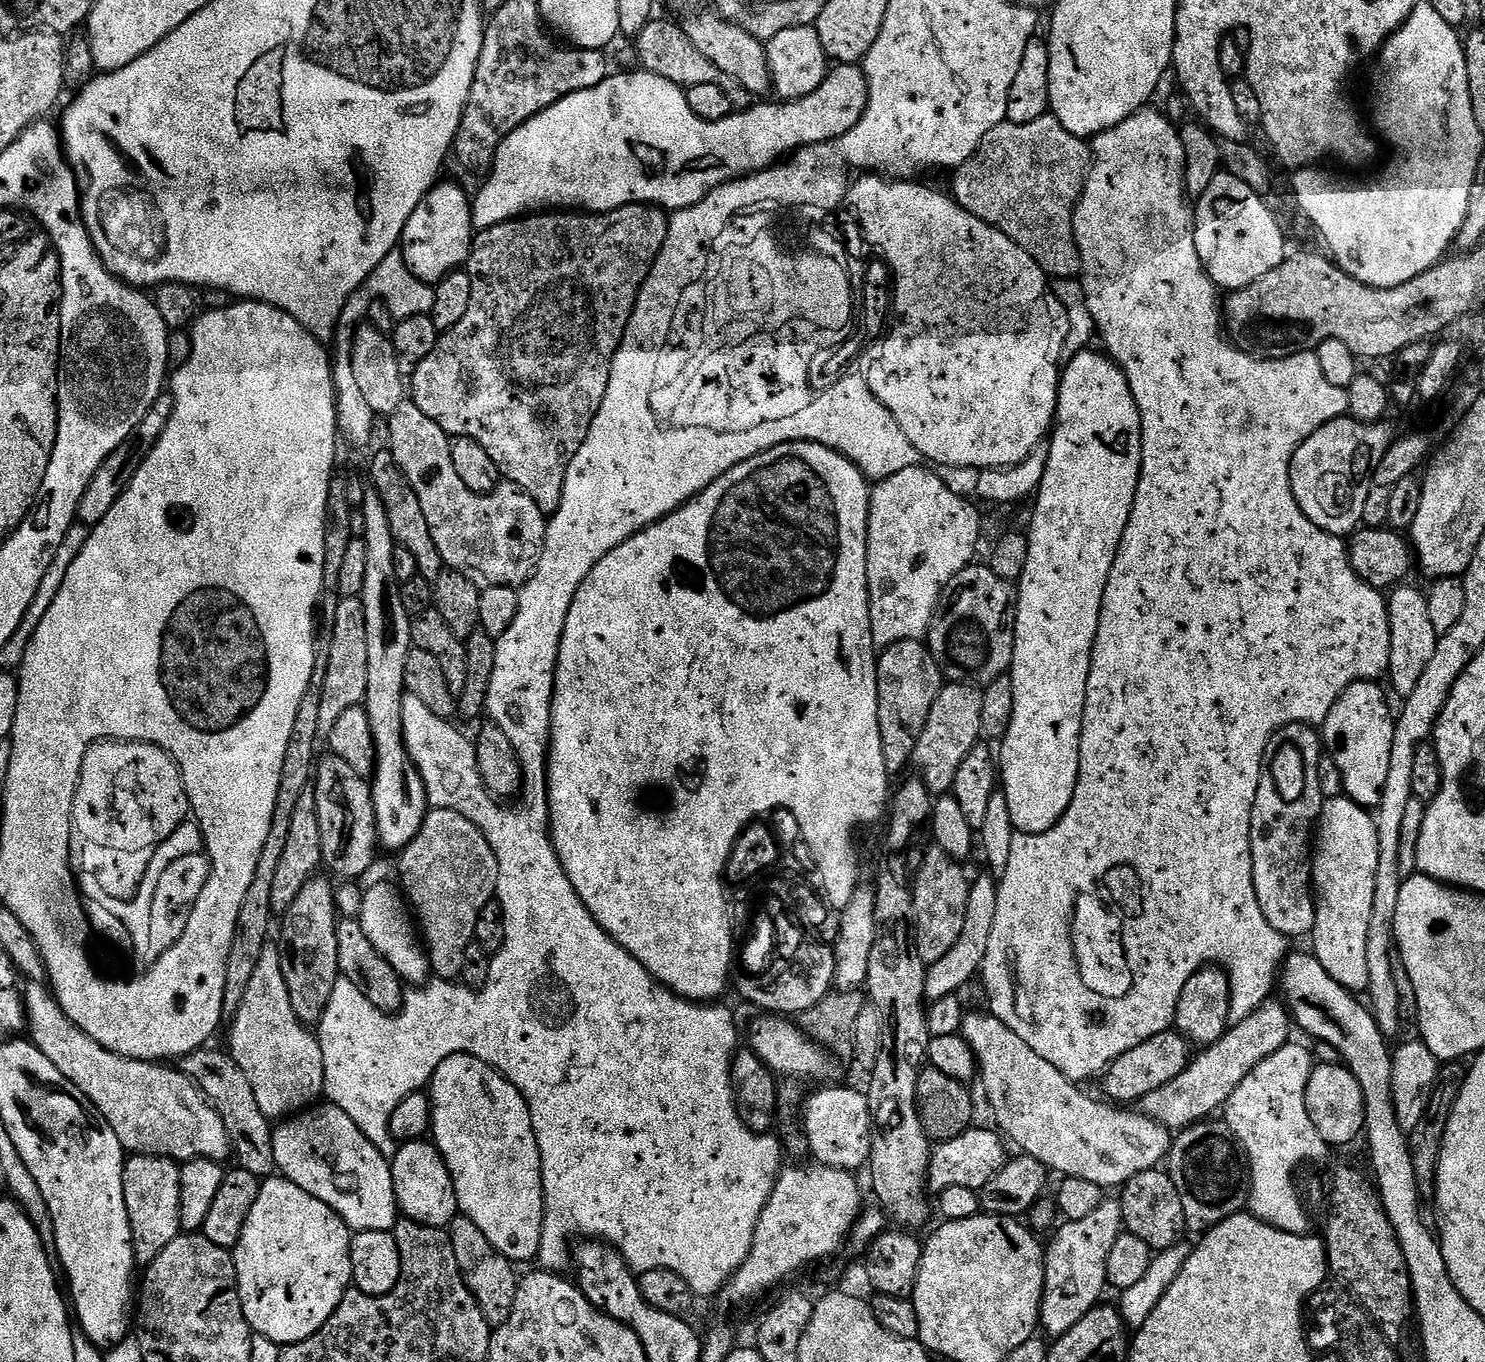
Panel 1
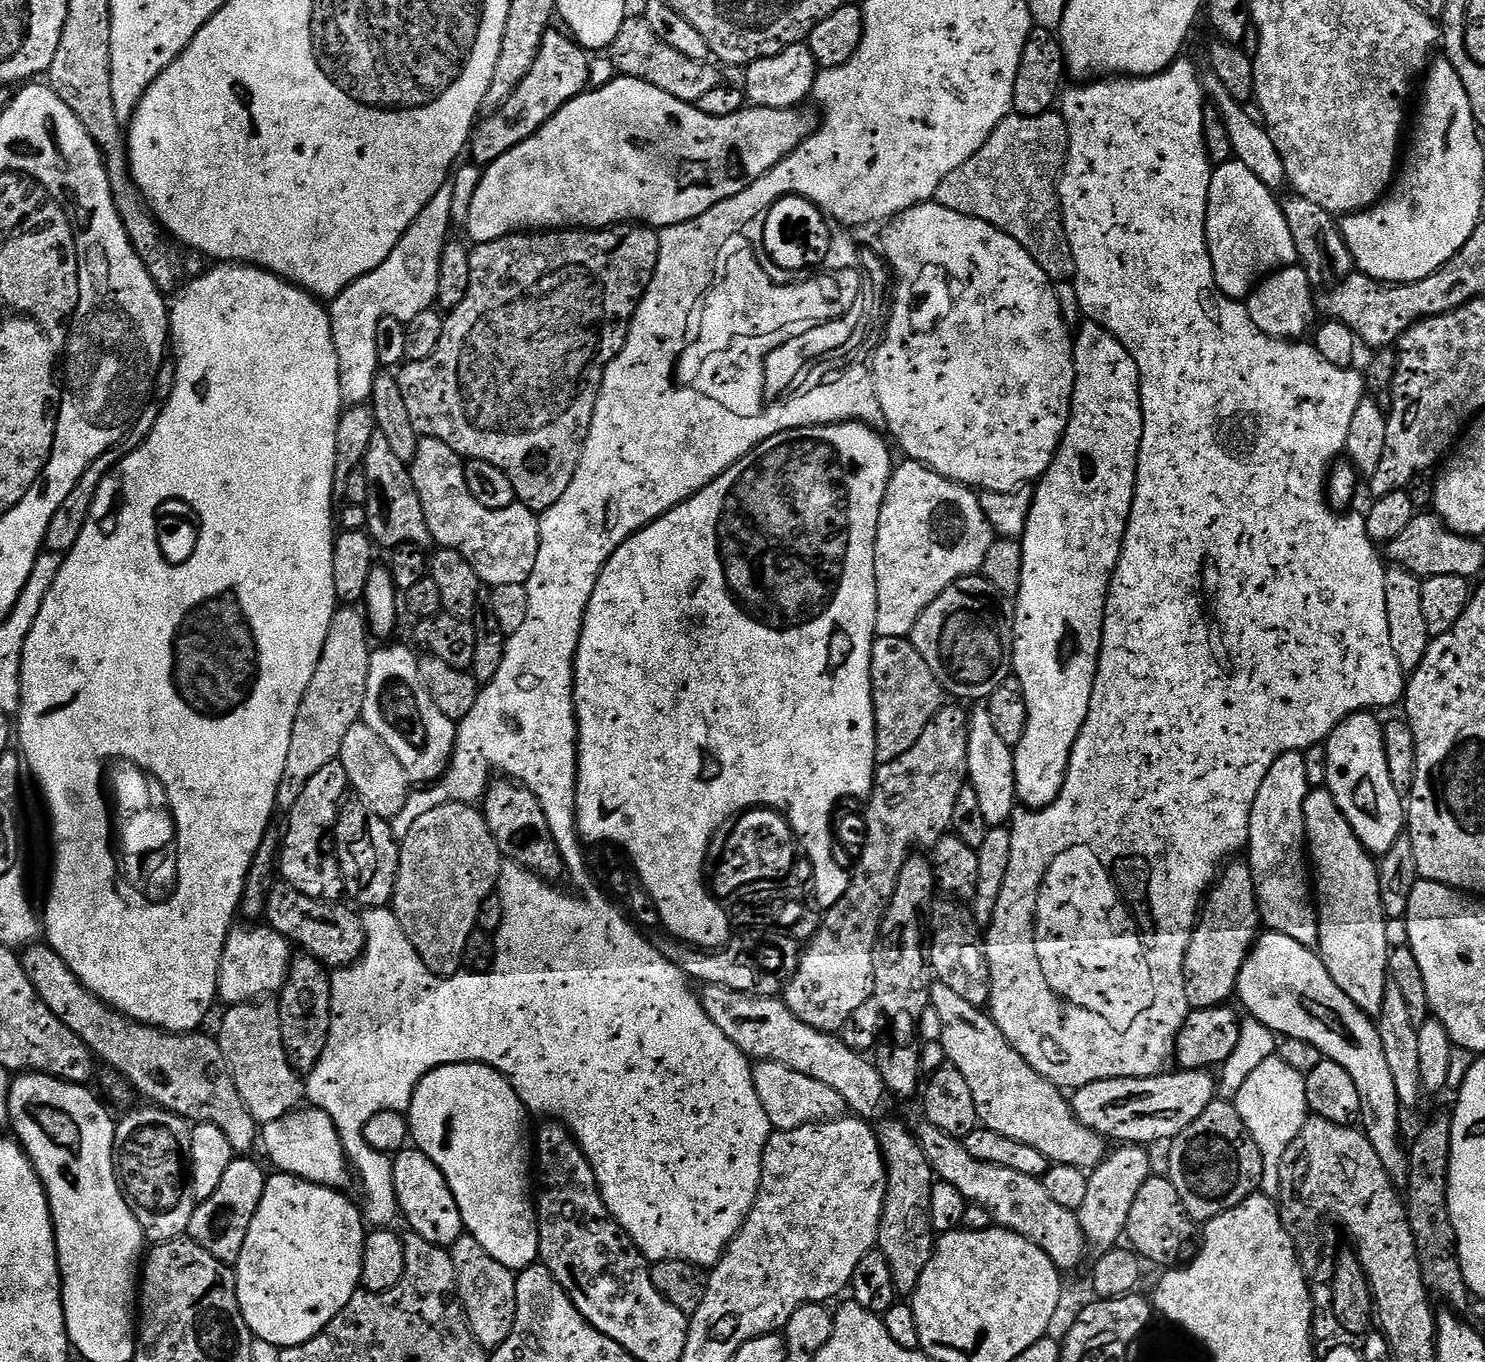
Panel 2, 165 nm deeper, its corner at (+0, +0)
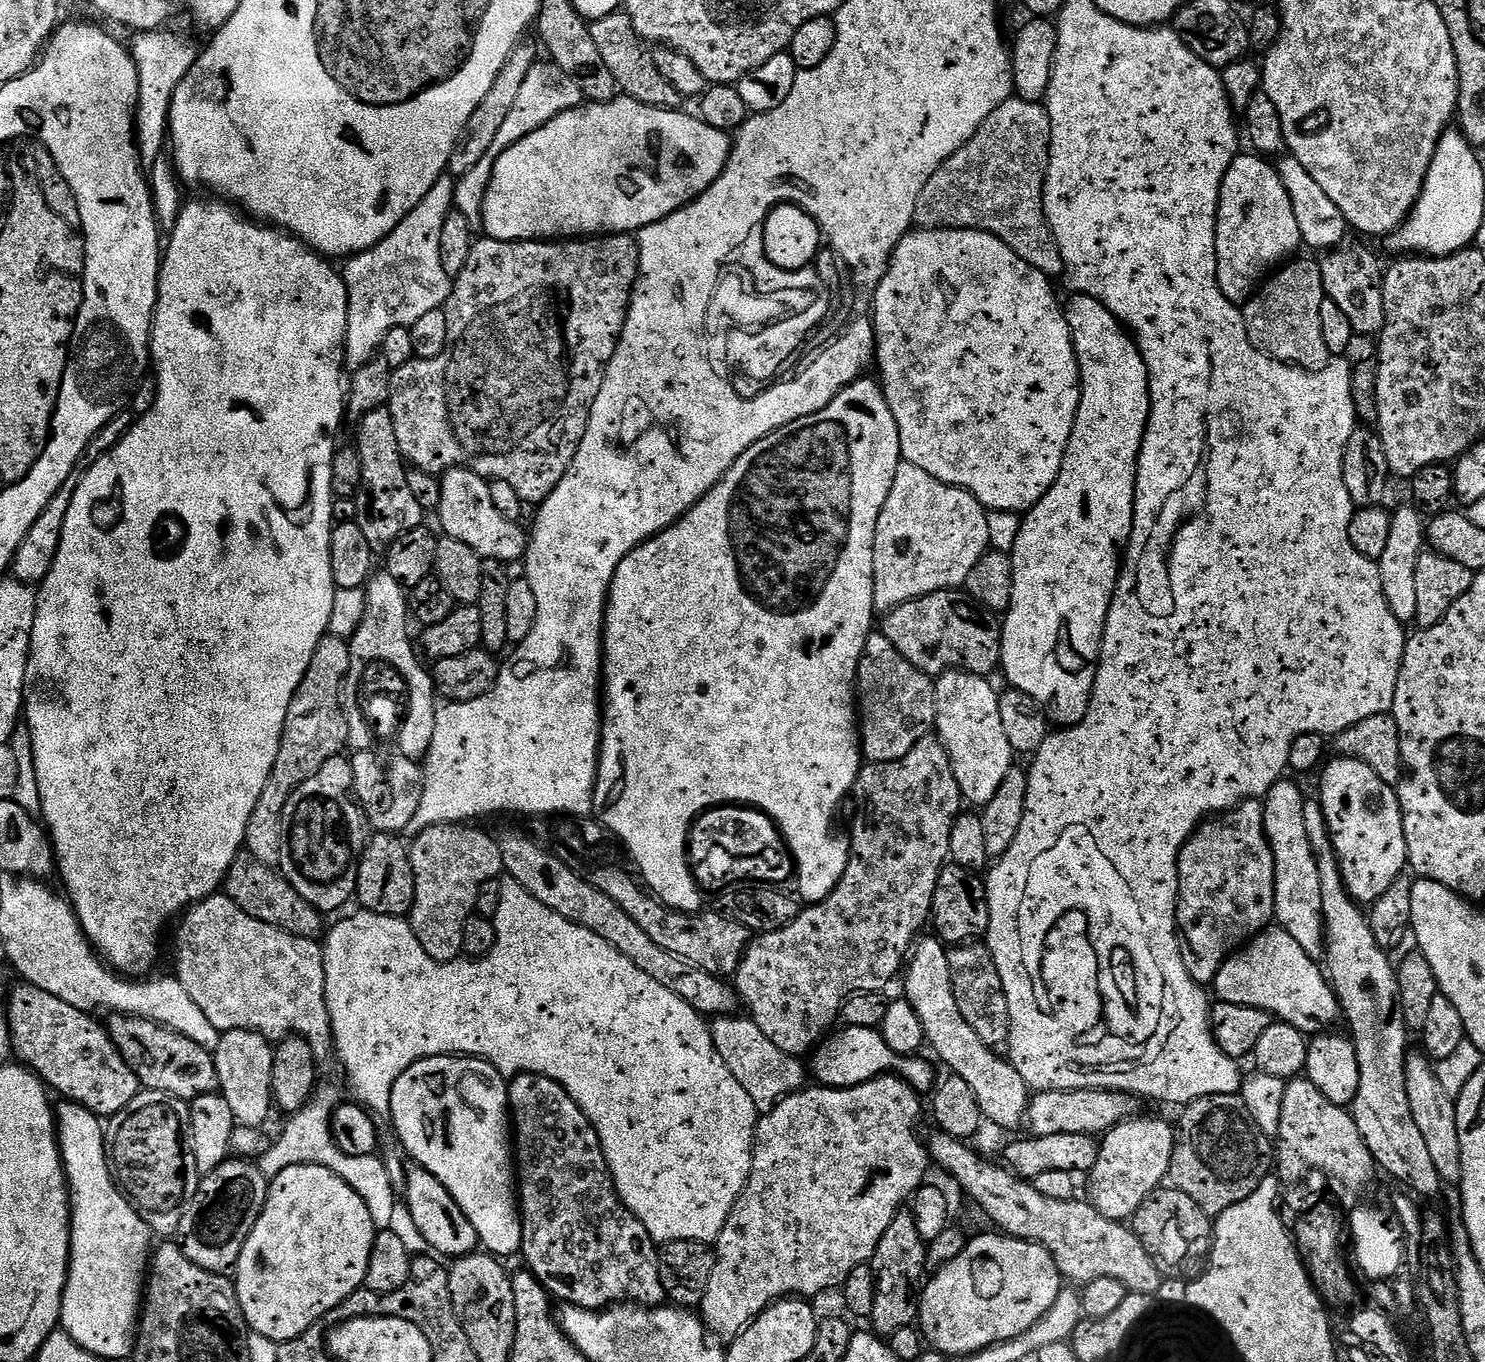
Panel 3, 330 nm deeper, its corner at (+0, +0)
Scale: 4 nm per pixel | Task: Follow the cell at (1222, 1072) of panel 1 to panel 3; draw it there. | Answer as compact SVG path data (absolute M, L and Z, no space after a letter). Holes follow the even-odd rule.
M1104 1088L1082 1090L1046 1090L1029 1099L1026 1117L1027 1131L1034 1136L1046 1134L1086 1134L1099 1137L1118 1126L1123 1120L1141 1115L1141 1101L1128 1092L1108 1092Z

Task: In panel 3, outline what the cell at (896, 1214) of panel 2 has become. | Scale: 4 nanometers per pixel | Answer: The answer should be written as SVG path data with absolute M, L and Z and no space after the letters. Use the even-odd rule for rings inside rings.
M901 1210L890 1222L878 1250L870 1261L876 1275L876 1297L870 1317L875 1335L891 1338L898 1330L913 1327L920 1315L920 1293L926 1280L928 1267L928 1246L918 1234L918 1222L910 1210Z

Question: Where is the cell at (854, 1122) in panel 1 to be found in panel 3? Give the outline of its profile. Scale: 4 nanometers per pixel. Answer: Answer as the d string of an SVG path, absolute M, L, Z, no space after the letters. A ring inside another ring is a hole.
M747 1015L717 1016L711 1021L710 1027L716 1053L722 1062L726 1062L726 1066L730 1066L730 1074L738 1078L742 1090L750 1094L750 1102L754 1102L757 1113L774 1110L780 1100L785 1100L805 1087L805 1061L778 1050L778 1046L774 1046L774 1042L770 1042L770 1038L766 1038L766 1034L762 1034L762 1030L758 1030L756 1023Z

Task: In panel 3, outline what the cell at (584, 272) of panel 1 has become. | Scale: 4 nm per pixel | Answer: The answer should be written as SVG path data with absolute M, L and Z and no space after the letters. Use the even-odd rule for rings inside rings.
M608 234L603 238L572 238L567 242L483 239L477 239L473 243L466 266L454 278L452 295L448 297L444 308L450 326L446 350L442 350L438 358L413 358L406 366L395 369L386 406L394 418L394 434L398 434L400 452L411 467L420 468L437 478L450 468L468 468L489 482L510 482L510 486L518 490L518 498L525 505L539 506L570 470L574 454L578 454L578 446L586 434L594 398L598 398L598 390L602 390L608 363L610 358L614 358L614 350L628 317L628 308L632 304L632 290L636 287L636 277L640 275L640 246L628 234Z

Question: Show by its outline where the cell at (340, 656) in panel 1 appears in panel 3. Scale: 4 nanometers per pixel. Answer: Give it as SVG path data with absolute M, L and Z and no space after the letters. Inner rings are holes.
M335 634L322 637L318 650L314 650L314 658L310 658L310 670L306 670L306 678L302 678L302 686L298 686L290 702L274 770L270 770L266 790L262 790L262 798L258 798L258 806L254 806L254 814L246 826L246 850L252 859L262 862L267 868L276 868L279 860L285 859L284 811L294 790L298 790L306 778L314 778L314 774L318 774L318 770L322 770L322 765L330 762L330 758L341 755L348 748L348 720L344 717L342 693L349 670L349 641Z

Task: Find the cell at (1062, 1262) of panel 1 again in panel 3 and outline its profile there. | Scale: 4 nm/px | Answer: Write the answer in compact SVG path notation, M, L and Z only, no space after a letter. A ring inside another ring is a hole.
M1141 1114L1132 1117L1131 1120L1123 1120L1109 1132L1103 1133L1099 1145L1098 1162L1094 1162L1092 1171L1086 1176L1086 1180L1088 1180L1086 1199L1089 1204L1094 1206L1094 1210L1098 1210L1098 1214L1102 1214L1106 1218L1121 1222L1131 1221L1138 1206L1142 1206L1142 1202L1146 1202L1146 1198L1150 1198L1150 1194L1169 1179L1172 1171L1172 1155L1176 1145L1173 1125L1168 1125L1166 1121L1159 1120L1156 1116Z

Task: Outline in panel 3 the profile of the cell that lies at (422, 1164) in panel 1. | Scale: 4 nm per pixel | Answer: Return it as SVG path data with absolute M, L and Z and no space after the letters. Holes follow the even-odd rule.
M419 1166L409 1167L404 1188L408 1192L408 1212L412 1215L412 1224L420 1231L421 1238L433 1248L429 1248L433 1253L441 1257L459 1258L477 1251L480 1239L474 1226L470 1226L462 1206L458 1206L450 1190L446 1190L446 1186L442 1186L434 1174Z

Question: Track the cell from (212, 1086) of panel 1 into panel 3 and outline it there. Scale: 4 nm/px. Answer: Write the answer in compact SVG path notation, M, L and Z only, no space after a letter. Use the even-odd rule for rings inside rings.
M112 1014L107 1019L106 1027L114 1046L118 1046L118 1054L126 1058L126 1064L138 1074L147 1091L170 1094L189 1102L211 1092L220 1092L215 1055L198 1042L146 1018Z

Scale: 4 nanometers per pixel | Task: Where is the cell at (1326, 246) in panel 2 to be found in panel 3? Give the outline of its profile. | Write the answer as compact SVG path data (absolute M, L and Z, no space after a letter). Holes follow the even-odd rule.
M1345 243L1333 248L1319 257L1322 270L1324 295L1332 300L1350 318L1350 326L1357 337L1379 337L1384 329L1384 273L1385 265L1368 248L1360 244Z

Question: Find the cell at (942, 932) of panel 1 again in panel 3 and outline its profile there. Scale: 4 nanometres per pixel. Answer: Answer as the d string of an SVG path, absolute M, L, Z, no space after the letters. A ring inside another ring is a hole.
M973 942L953 947L948 953L950 962L950 982L954 990L954 998L958 1002L958 1010L962 1010L962 1018L970 1022L974 1034L988 1048L1003 1049L1012 1032L1010 1006L1006 1002L1006 990L1002 990L1002 978L998 978L998 966L994 966L994 958L990 954L987 943Z

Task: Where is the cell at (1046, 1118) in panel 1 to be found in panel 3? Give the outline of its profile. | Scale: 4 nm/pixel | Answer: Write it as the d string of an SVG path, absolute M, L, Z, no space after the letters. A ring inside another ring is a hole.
M935 935L926 936L915 945L903 977L903 995L910 1006L914 1006L914 1014L918 1014L922 1022L924 1039L930 1048L932 1044L933 1050L940 1055L941 1062L948 1070L961 1076L970 1090L974 1090L974 1098L978 1098L978 1106L989 1125L992 1123L1000 1128L1016 1128L1020 1124L1021 1127L1028 1114L1029 1086L1022 1074L1018 1074L1012 1061L1001 1055L997 1049L985 1046L978 1034L974 1034L970 1022L962 1018L962 1010L958 1010L958 1002L954 998L950 982L949 949Z

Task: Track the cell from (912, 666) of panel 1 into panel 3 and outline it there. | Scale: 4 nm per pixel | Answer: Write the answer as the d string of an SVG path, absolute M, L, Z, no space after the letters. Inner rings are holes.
M873 630L866 638L866 650L862 650L856 671L856 694L860 750L867 763L898 762L898 758L906 758L922 738L933 735L936 727L936 680L902 658L902 654L894 650L894 642L890 642L883 631Z

